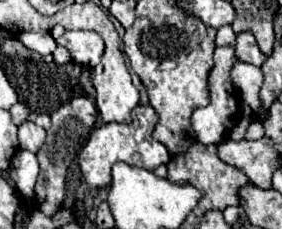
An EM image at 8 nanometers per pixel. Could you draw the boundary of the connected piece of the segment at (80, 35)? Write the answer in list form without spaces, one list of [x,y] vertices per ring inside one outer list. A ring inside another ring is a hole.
[[[92,30],[64,32],[56,42],[68,50],[72,62],[78,62],[86,68],[94,68],[104,54],[104,42],[100,34]]]

